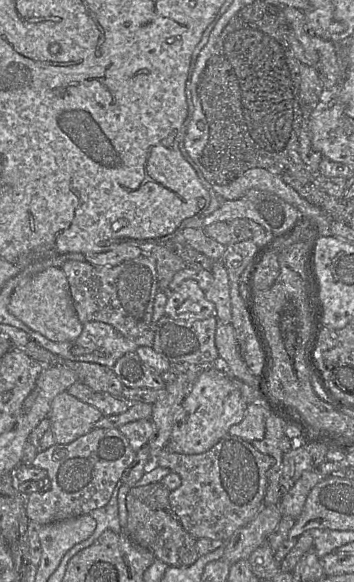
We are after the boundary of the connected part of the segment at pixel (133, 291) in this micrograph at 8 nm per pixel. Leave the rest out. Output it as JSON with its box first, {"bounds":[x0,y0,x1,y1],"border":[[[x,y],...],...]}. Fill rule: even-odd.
{"bounds":[61,254,159,338],"border":[[[143,254],[116,266],[68,260],[61,269],[67,277],[74,308],[82,324],[91,321],[107,323],[127,338],[139,337],[149,329],[159,291],[156,266],[149,255]]]}

